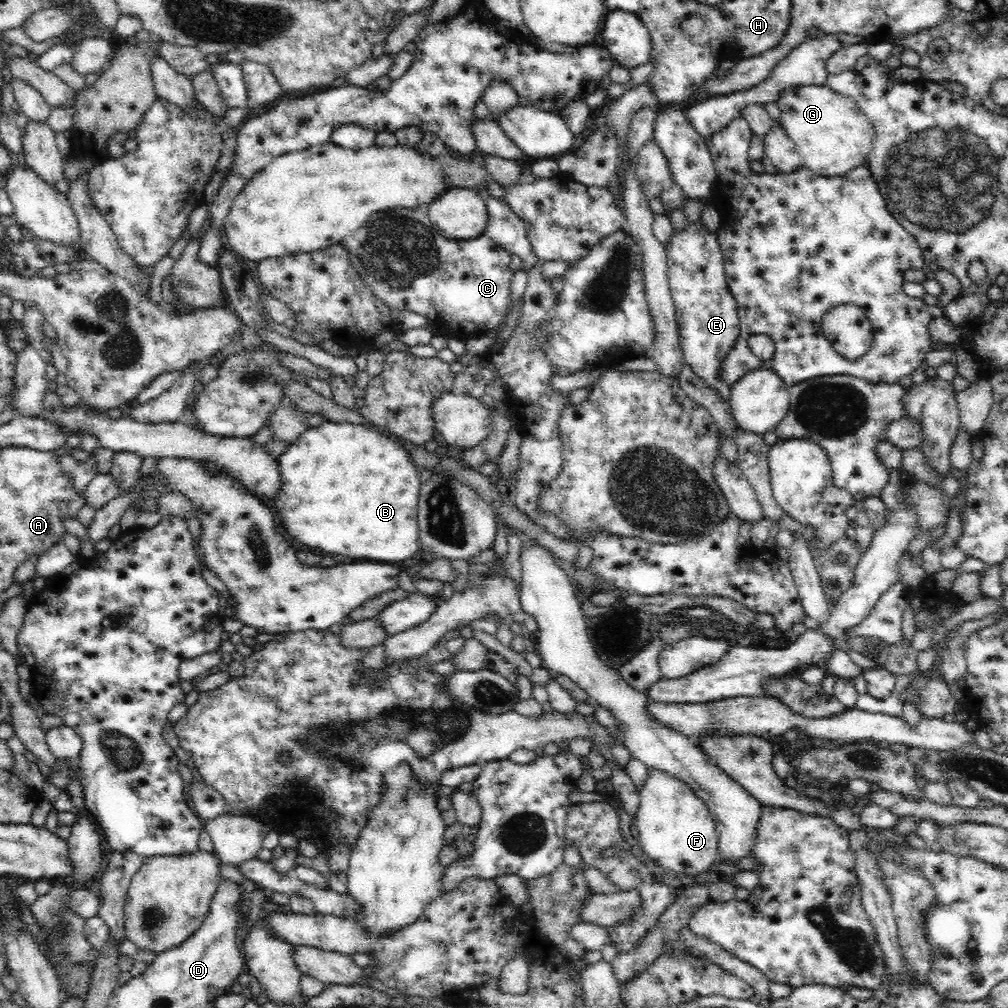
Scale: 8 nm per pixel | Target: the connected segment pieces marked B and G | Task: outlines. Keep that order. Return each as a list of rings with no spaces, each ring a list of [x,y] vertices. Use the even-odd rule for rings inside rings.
[[[324,421],[318,427],[305,431],[294,443],[288,444],[286,451],[278,458],[278,472],[280,472],[280,490],[276,494],[274,504],[270,504],[272,511],[280,517],[280,527],[286,532],[292,532],[292,539],[296,544],[308,548],[310,552],[328,554],[328,556],[350,556],[354,560],[374,561],[375,563],[400,562],[412,558],[419,551],[419,530],[416,522],[416,506],[418,506],[418,490],[420,479],[418,468],[408,457],[407,450],[401,448],[396,441],[383,436],[375,430],[358,423],[338,423]]]
[[[826,85],[796,86],[782,90],[776,105],[780,110],[780,124],[789,138],[793,140],[798,154],[803,160],[803,166],[807,169],[820,176],[835,177],[844,176],[858,165],[866,164],[875,139],[874,128],[872,128],[868,117],[864,115],[852,98],[834,92]]]

